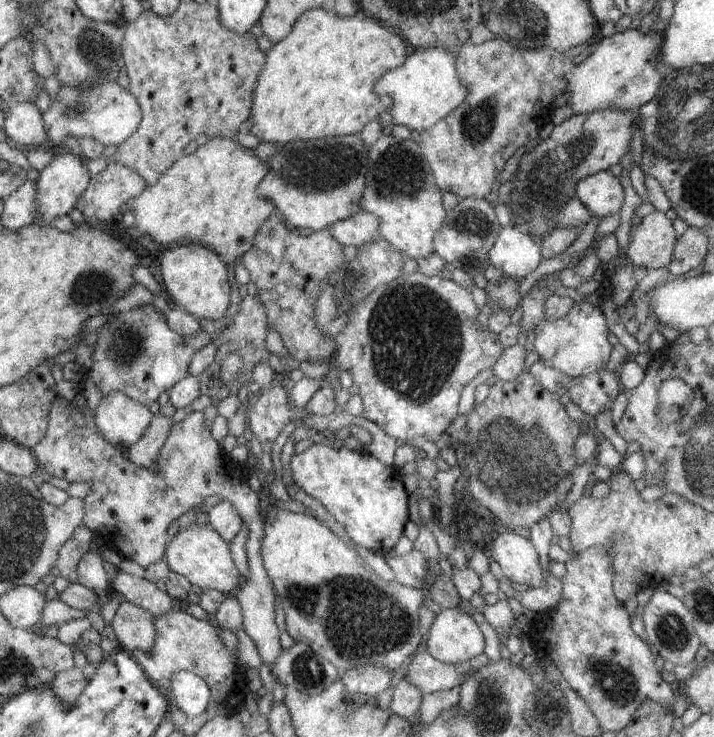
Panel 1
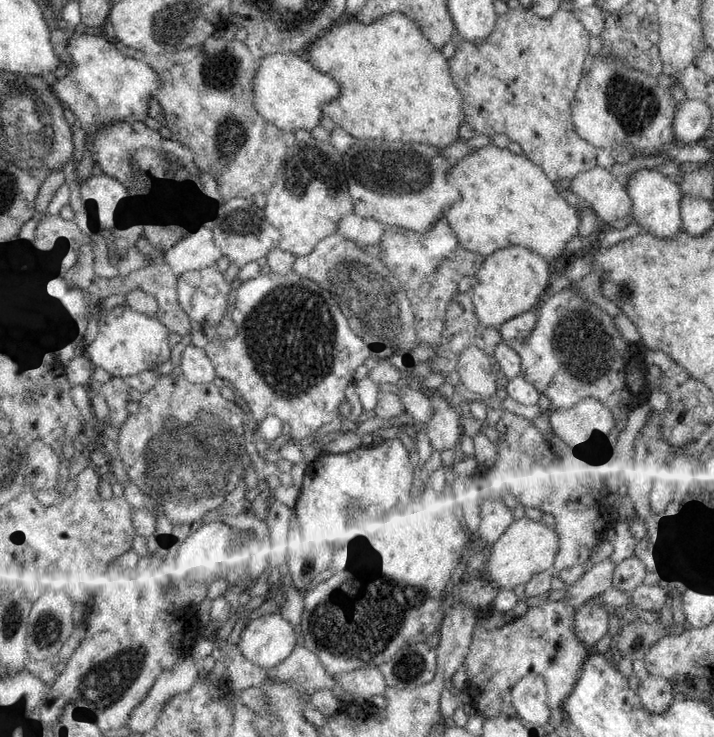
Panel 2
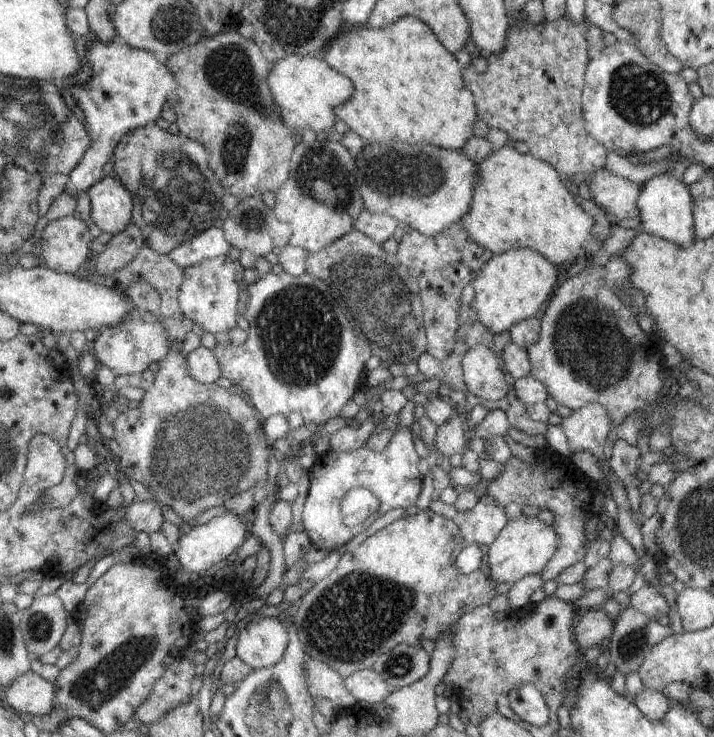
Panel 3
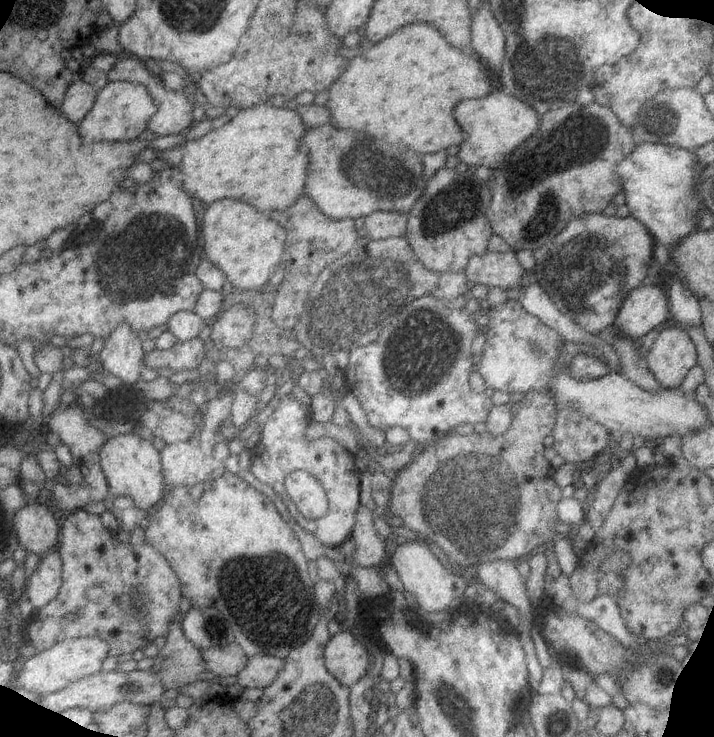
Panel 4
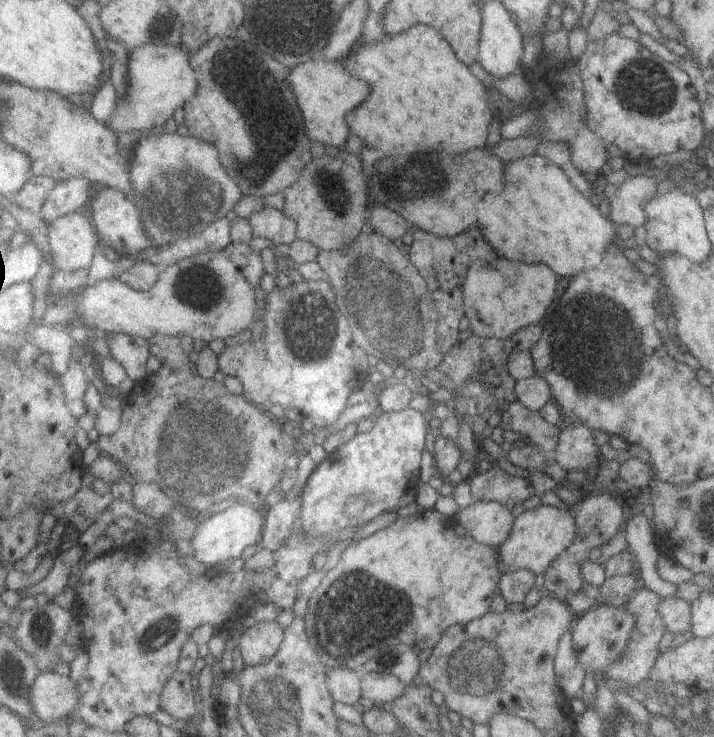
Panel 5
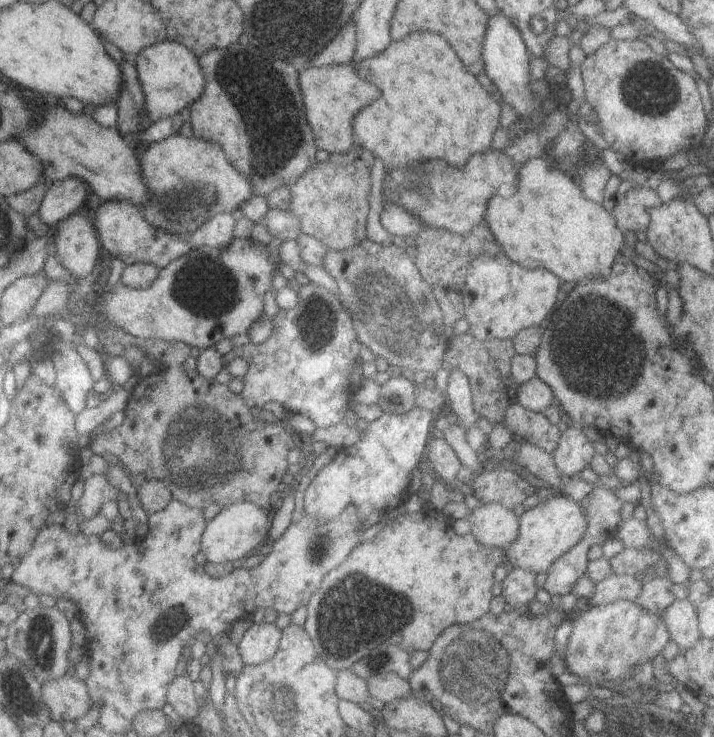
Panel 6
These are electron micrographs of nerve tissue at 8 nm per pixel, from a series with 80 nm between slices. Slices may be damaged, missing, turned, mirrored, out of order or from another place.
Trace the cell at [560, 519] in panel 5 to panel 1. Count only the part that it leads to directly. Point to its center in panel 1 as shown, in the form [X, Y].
[198, 553]

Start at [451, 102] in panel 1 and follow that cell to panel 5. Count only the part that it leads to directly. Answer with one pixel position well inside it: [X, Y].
[325, 92]

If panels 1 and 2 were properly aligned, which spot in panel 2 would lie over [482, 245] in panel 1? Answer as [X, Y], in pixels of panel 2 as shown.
[224, 246]

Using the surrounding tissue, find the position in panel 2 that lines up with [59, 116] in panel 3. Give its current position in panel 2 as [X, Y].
[52, 117]

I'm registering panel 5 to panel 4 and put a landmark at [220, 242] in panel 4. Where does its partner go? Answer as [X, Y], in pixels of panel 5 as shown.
[530, 300]

